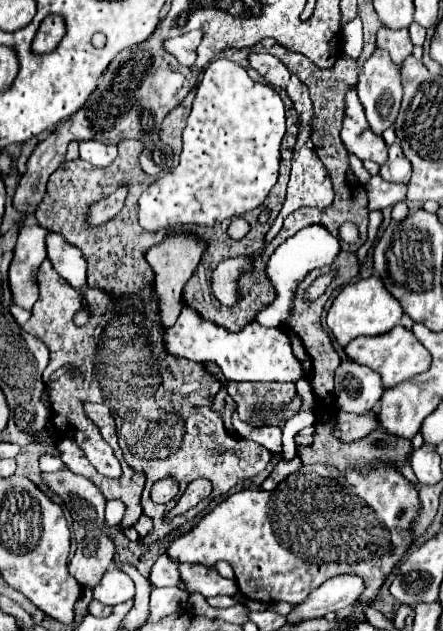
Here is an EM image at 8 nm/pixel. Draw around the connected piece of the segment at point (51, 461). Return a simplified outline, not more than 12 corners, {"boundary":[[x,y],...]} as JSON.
{"boundary":[[41,454],[39,466],[43,472],[61,470],[61,460],[51,454]]}

